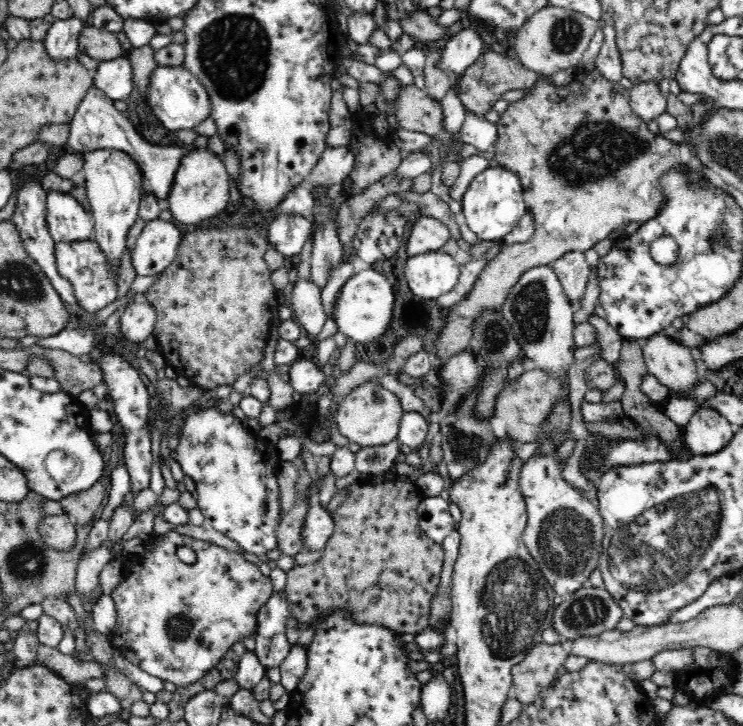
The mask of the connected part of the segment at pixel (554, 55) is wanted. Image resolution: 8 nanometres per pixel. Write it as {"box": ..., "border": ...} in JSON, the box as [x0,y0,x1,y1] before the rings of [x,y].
{"box":[511,5,598,76],"border":[[[548,5],[534,13],[518,30],[517,38],[511,48],[516,60],[540,76],[551,75],[560,70],[578,68],[584,58],[584,52],[598,30],[598,21],[588,18],[581,12],[570,8]]]}

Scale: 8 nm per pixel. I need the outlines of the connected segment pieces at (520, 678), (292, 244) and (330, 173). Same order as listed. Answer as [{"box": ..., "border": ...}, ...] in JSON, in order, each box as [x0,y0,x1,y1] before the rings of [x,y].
[{"box":[510,643,569,706],"border":[[[540,643],[534,646],[518,664],[510,669],[512,679],[510,696],[518,700],[522,706],[538,699],[560,674],[558,668],[569,656],[566,648],[564,643],[554,646]]]},{"box":[267,213,310,257],"border":[[[280,213],[270,222],[267,241],[284,257],[299,254],[310,236],[310,218],[294,213]]]},{"box":[306,145,354,185],"border":[[[349,145],[326,147],[310,176],[306,178],[309,185],[328,185],[343,182],[353,169],[354,155]]]}]

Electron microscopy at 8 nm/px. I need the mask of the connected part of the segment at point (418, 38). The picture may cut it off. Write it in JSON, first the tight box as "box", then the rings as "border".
{"box":[400,12,448,46],"border":[[[414,12],[410,18],[400,22],[405,34],[414,39],[416,46],[430,44],[446,38],[448,26],[438,23],[438,19],[426,12]]]}

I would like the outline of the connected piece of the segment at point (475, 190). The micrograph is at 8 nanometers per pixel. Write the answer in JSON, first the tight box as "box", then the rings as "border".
{"box":[462,166,527,240],"border":[[[490,166],[476,175],[463,195],[462,204],[462,213],[470,230],[477,234],[478,239],[484,240],[503,239],[527,209],[520,175],[500,166]]]}

